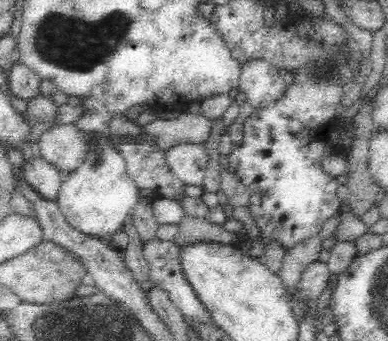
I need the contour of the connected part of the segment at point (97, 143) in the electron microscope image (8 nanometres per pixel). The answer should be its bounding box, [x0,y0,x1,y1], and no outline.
[56,132,139,239]

